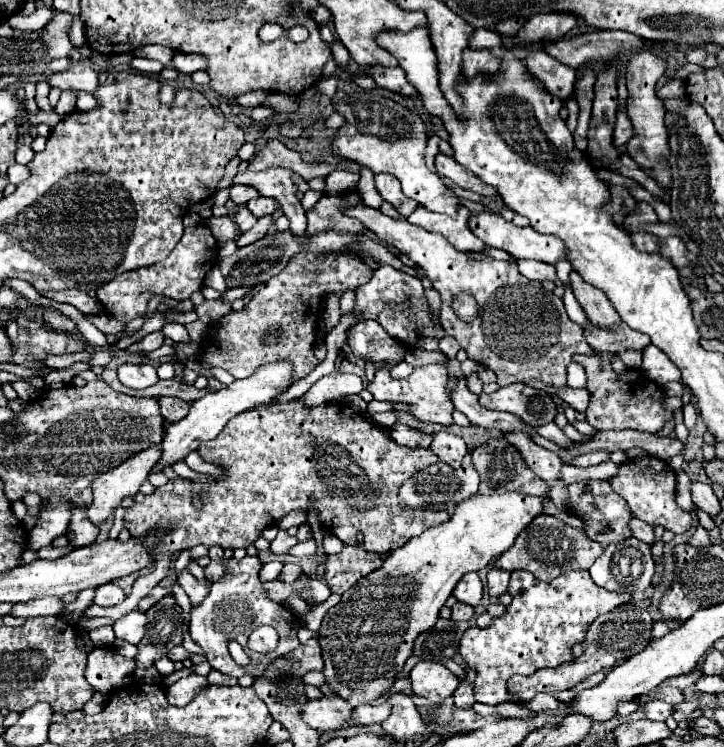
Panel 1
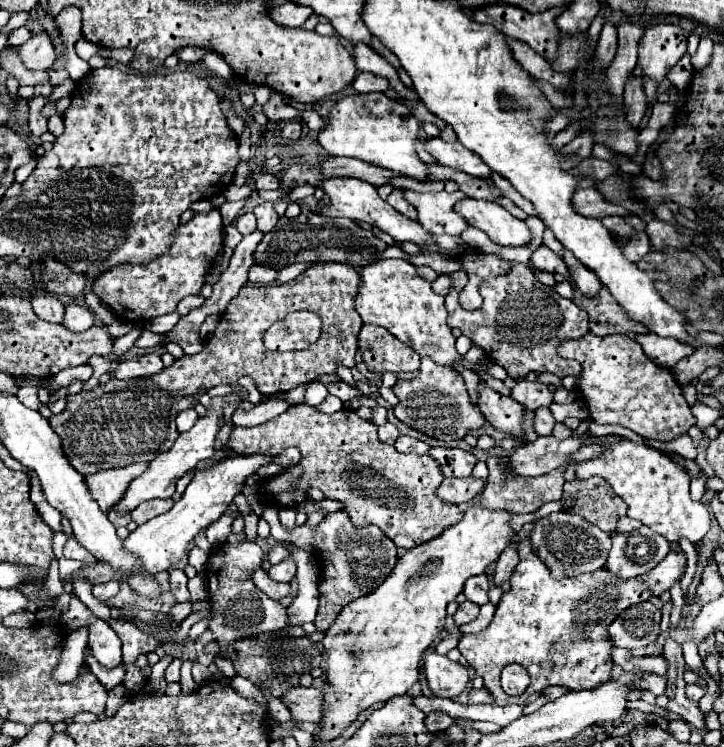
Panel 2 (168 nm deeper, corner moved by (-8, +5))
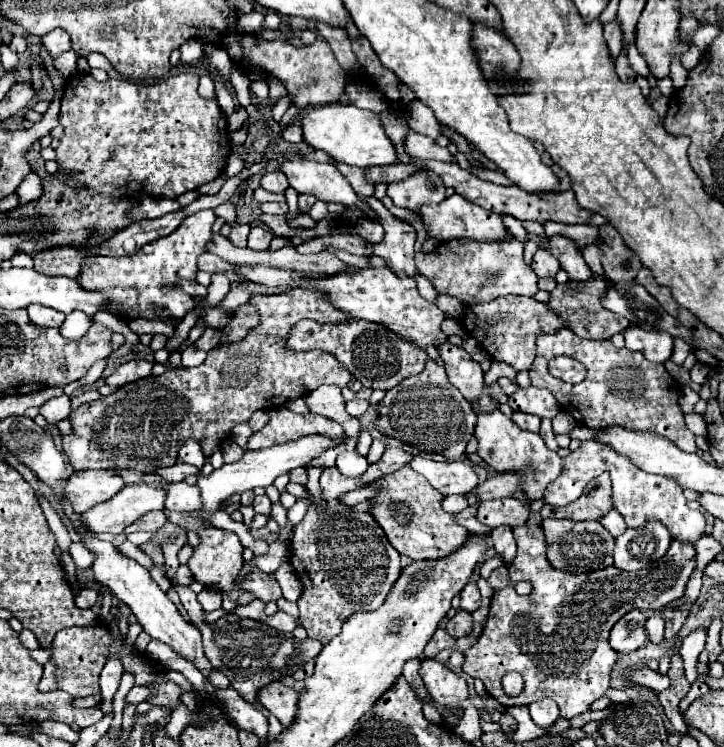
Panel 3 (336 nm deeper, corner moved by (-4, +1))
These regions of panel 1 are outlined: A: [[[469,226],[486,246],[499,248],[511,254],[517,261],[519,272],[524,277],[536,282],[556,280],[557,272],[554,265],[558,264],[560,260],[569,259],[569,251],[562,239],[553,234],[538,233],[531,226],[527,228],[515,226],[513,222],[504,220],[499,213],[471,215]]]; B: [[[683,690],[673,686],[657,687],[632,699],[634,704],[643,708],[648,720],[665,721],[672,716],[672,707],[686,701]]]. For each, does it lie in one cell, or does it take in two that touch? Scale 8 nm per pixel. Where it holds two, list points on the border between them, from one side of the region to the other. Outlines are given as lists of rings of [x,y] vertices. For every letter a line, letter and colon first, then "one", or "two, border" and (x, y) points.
A: two, border (516, 260), (520, 258), (538, 259), (553, 265)
B: two, border (673, 705), (661, 699), (654, 699), (642, 707)

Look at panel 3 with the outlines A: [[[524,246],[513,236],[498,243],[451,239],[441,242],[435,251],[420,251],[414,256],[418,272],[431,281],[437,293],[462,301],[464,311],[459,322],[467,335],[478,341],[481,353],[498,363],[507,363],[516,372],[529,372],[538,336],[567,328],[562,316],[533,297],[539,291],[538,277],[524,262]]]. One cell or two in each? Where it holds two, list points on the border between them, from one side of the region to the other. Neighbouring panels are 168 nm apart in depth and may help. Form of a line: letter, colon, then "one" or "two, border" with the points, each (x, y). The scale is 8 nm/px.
A: two, border (532, 296), (506, 294), (496, 296), (484, 302), (473, 299), (464, 304)

